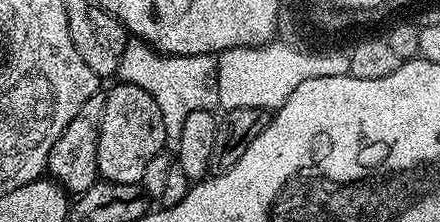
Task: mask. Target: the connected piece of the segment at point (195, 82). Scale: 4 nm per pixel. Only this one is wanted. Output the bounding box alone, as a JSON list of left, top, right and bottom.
[117,39,219,141]

